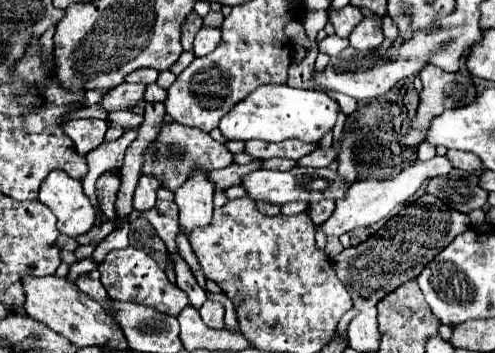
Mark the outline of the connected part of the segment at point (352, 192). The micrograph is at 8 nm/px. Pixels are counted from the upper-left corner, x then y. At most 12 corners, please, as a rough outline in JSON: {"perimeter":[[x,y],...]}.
{"perimeter":[[444,156],[416,160],[392,180],[354,182],[316,230],[340,236],[372,226],[428,178]]}

